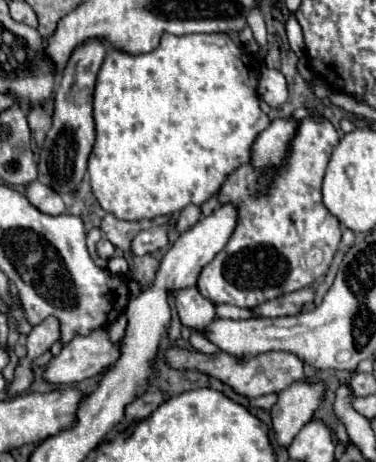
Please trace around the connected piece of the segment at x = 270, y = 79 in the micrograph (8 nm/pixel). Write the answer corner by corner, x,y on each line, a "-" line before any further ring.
264,67
262,77
260,77
260,85
258,85
258,93
270,107
280,107
282,103
286,103
288,87
286,87
284,75
280,71

